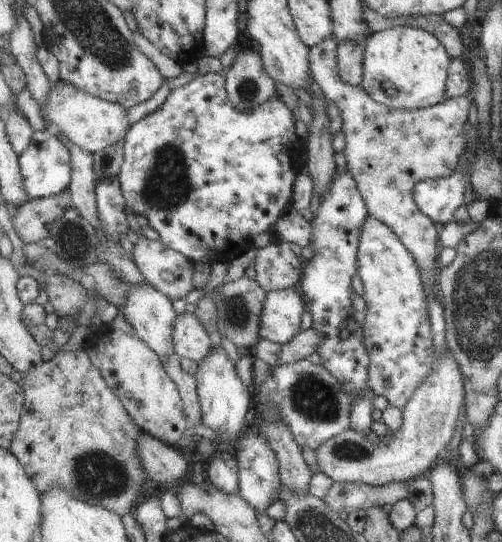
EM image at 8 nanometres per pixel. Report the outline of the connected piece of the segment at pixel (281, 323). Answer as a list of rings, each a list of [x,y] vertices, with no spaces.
[[[294,288],[268,293],[261,313],[262,338],[284,345],[301,332],[302,315],[308,310],[303,296]]]

